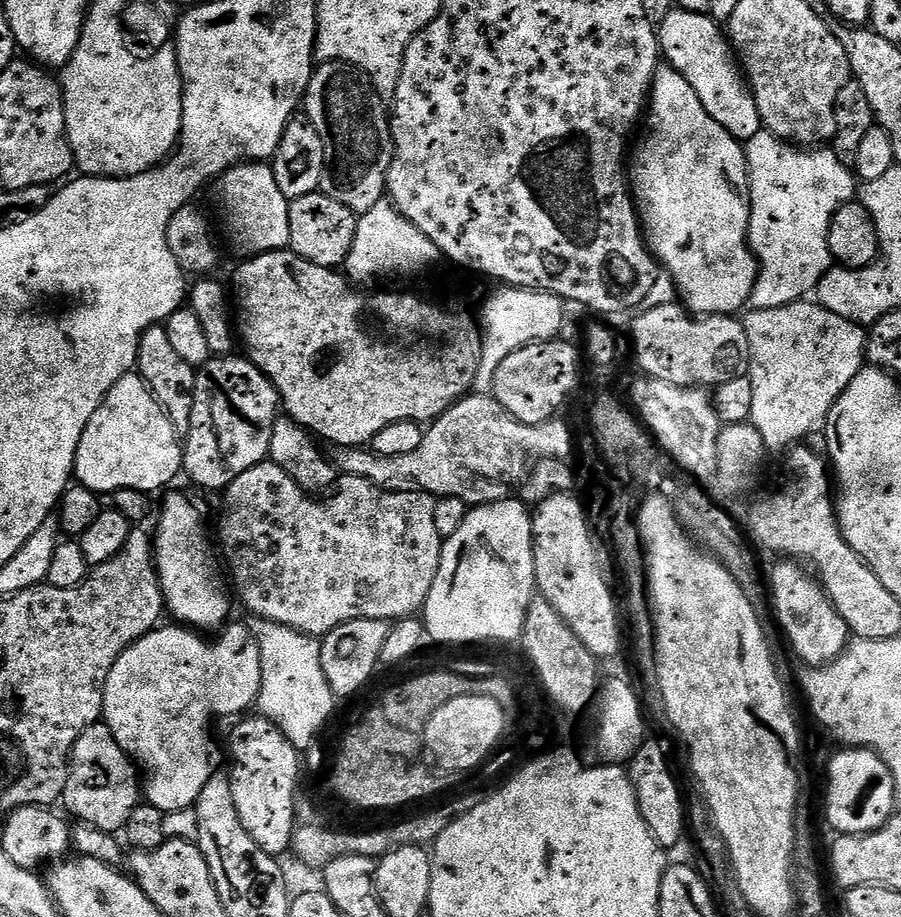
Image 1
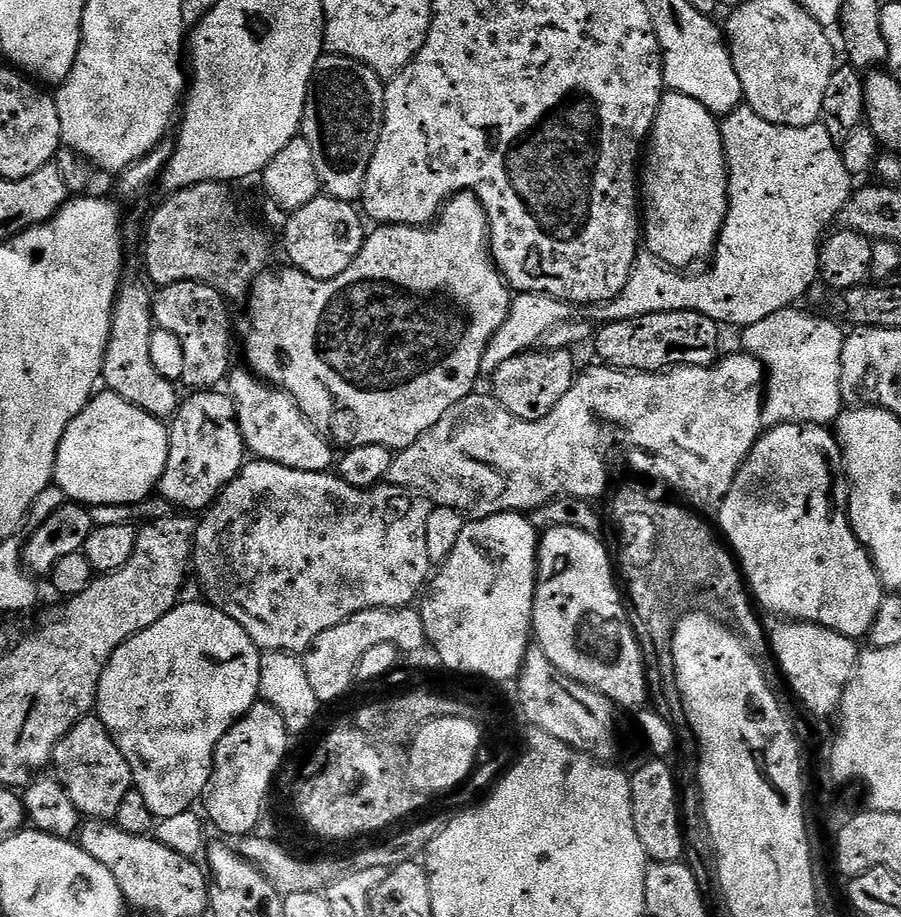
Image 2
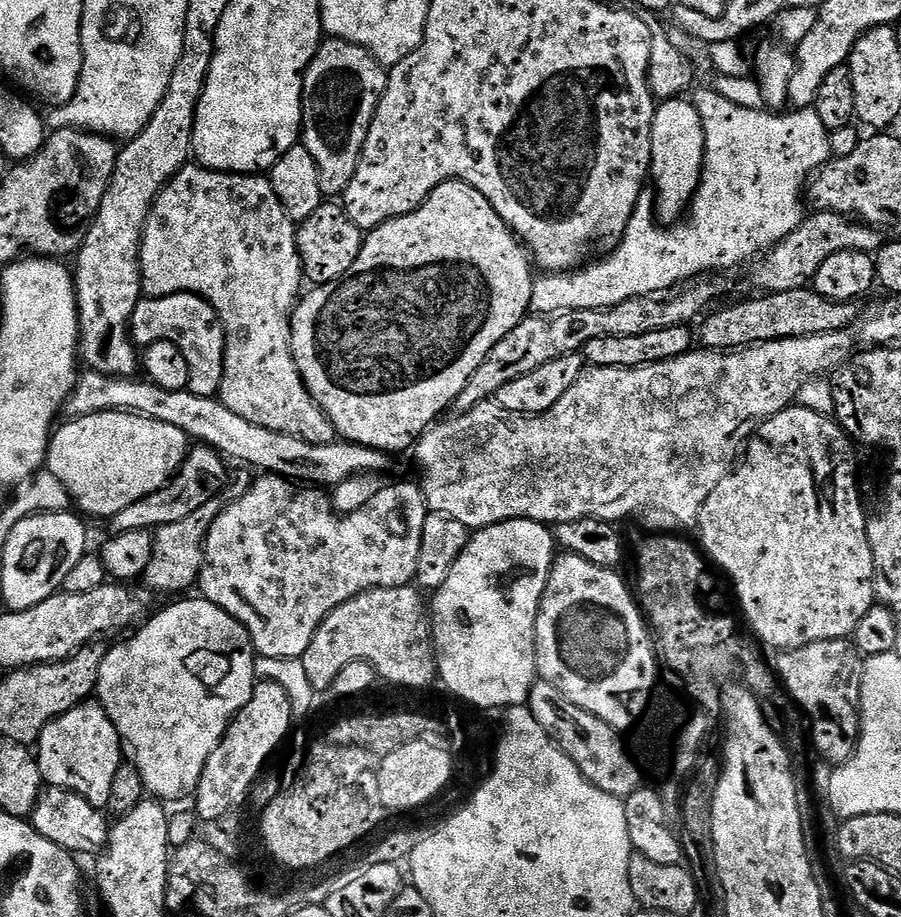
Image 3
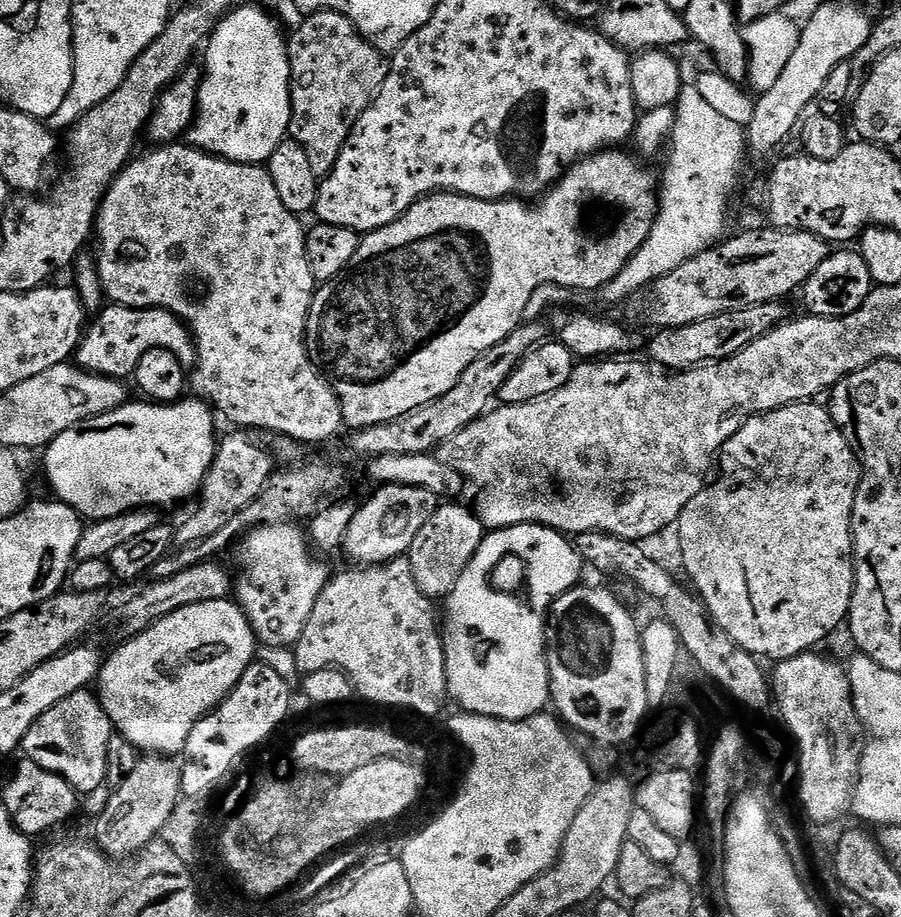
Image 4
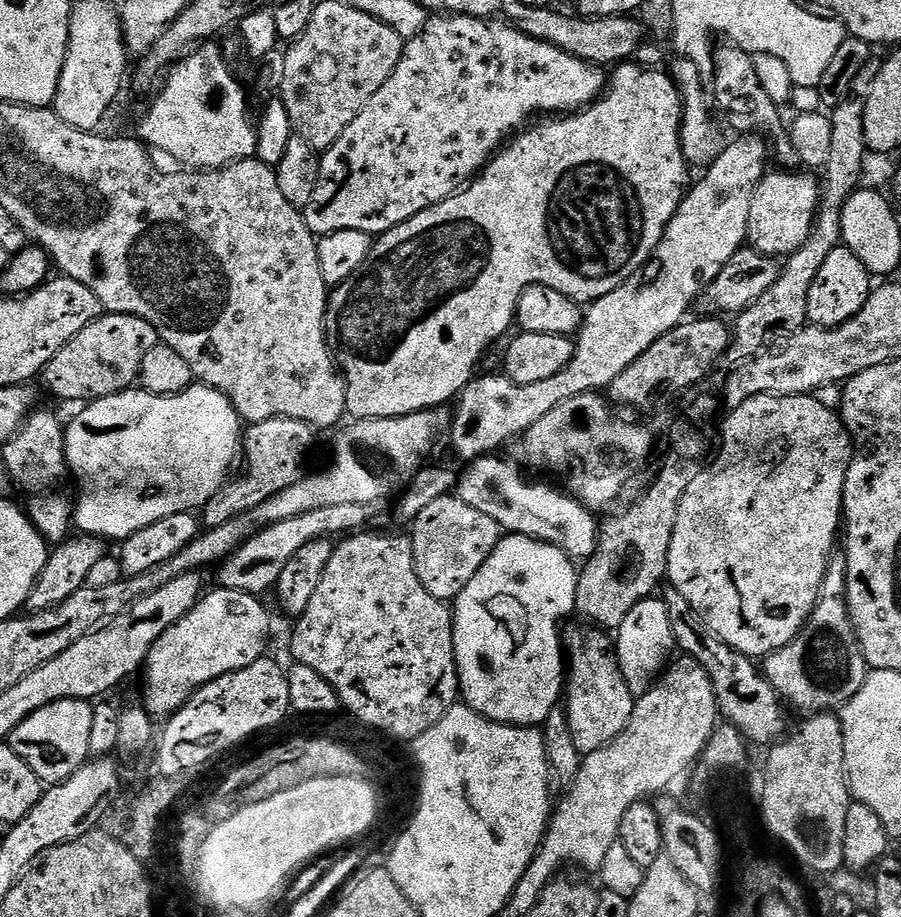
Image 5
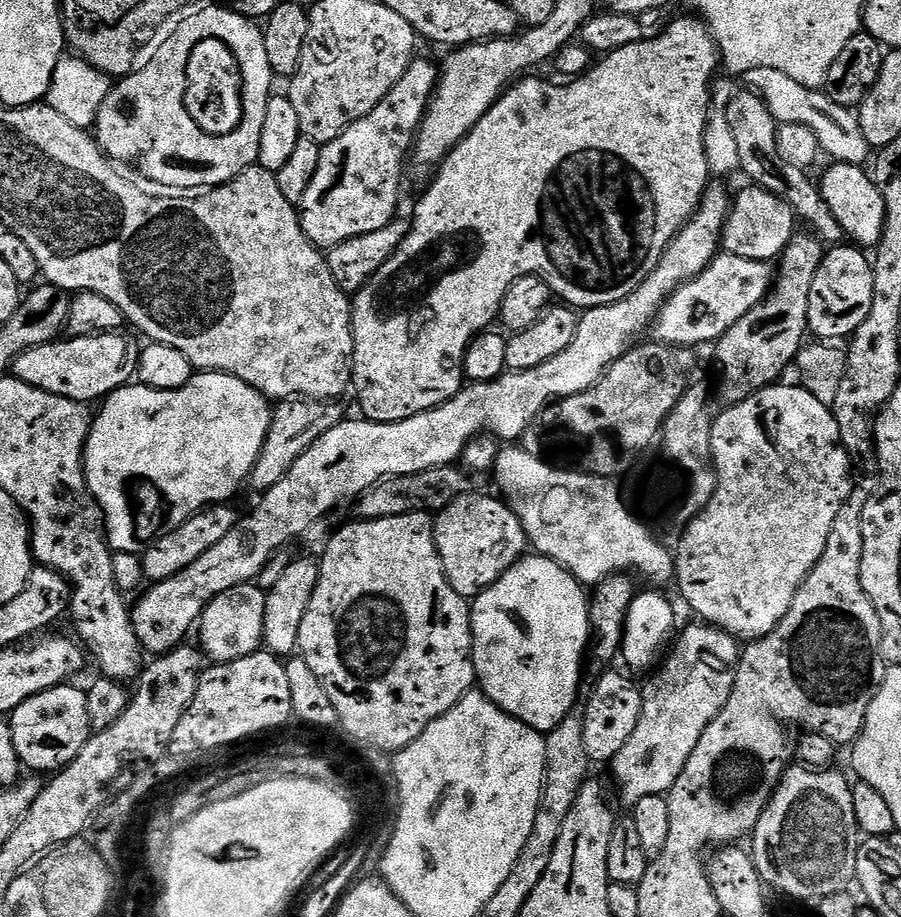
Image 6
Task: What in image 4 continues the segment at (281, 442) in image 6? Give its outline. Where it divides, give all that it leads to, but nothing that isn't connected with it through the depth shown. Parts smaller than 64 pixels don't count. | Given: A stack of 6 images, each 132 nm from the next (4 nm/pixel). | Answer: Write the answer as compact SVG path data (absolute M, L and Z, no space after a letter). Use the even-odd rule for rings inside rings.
M232 430L228 437L221 439L216 446L216 457L200 485L196 509L175 529L174 540L177 545L193 544L202 538L208 538L217 530L222 530L238 510L246 510L250 502L260 497L261 490L268 485L268 479L274 471L274 456L264 449L259 435L248 430Z

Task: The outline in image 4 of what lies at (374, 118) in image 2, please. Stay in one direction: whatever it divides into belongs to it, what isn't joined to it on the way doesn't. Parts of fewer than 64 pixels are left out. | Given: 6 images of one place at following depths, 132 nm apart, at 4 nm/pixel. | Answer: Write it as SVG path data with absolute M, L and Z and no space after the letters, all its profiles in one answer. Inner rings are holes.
M313 12L291 33L288 56L292 59L291 139L306 150L310 167L318 178L334 170L342 146L350 138L358 118L386 82L390 60L360 35L360 31L337 12Z

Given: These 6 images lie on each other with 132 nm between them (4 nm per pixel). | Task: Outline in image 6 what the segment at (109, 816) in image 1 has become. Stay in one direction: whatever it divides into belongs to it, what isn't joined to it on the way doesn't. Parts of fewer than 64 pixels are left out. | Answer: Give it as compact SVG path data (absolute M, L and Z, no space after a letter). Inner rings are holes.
M71 683L59 684L42 694L34 694L34 698L26 698L22 706L11 712L14 750L25 769L33 768L36 774L55 774L78 758L82 746L86 746L88 737L93 735L90 718L86 718L88 693L83 687L72 687Z

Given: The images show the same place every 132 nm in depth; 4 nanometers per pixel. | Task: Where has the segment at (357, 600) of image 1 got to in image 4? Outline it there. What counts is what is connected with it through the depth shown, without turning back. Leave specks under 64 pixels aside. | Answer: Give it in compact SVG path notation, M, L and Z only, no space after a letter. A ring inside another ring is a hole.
M385 484L375 490L377 492L364 505L357 507L354 522L350 522L350 530L346 530L342 552L356 566L384 564L387 560L407 557L414 538L418 538L418 530L426 526L442 503L441 497L422 486ZM296 522L263 524L247 533L239 541L239 548L240 576L238 572L238 579L234 584L234 600L250 622L252 633L261 645L269 644L275 648L295 645L302 630L306 630L306 622L310 618L310 610L314 610L314 602L318 602L330 579L330 571L328 572L327 566L320 561L323 559L314 551L307 531Z

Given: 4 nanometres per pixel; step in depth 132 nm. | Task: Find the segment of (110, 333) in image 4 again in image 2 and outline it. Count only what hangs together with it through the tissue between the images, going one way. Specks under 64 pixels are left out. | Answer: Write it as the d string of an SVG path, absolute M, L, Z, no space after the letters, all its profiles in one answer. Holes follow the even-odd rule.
M200 280L165 284L152 297L155 327L170 330L178 342L182 342L182 354L186 358L182 384L188 390L212 390L228 379L230 365L233 363L228 307L229 301L217 288L211 288Z

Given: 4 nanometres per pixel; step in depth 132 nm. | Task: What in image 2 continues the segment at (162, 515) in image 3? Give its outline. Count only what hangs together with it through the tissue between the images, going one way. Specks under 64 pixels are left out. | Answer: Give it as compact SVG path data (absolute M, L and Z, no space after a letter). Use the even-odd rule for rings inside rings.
M196 390L189 396L174 417L177 424L168 441L168 471L162 474L158 492L177 504L177 509L196 514L207 509L240 473L246 463L246 449L236 421L236 407L227 391Z

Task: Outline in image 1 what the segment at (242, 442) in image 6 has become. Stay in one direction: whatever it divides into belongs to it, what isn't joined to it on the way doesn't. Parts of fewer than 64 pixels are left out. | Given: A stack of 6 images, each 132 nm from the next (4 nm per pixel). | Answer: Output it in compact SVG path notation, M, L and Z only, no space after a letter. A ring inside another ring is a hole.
M139 374L123 376L104 396L102 406L78 442L75 479L79 487L97 494L146 492L155 494L185 467L176 428Z

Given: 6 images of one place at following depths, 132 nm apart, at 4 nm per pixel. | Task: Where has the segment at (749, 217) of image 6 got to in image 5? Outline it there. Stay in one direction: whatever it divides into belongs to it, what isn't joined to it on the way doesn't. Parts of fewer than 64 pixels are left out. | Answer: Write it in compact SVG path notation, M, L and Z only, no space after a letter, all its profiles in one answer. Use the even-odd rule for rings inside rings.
M804 170L775 171L769 171L765 175L764 179L760 181L760 185L754 196L754 206L750 210L750 226L748 227L747 243L755 248L756 251L766 253L768 256L787 258L801 248L806 242L806 238L810 238L812 222L816 218L822 199L822 184L819 179L816 181L812 177L815 175L809 174Z

